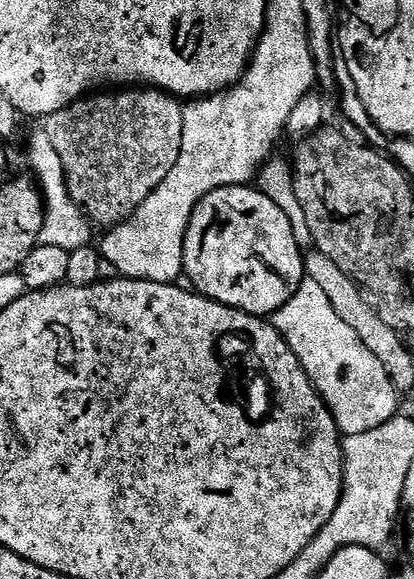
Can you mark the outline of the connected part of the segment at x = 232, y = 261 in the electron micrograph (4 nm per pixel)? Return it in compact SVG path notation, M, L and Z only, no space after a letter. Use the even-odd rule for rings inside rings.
M232 184L212 190L196 206L184 238L182 270L189 287L200 296L220 302L249 316L273 317L307 279L304 249L296 244L288 214L254 186Z

